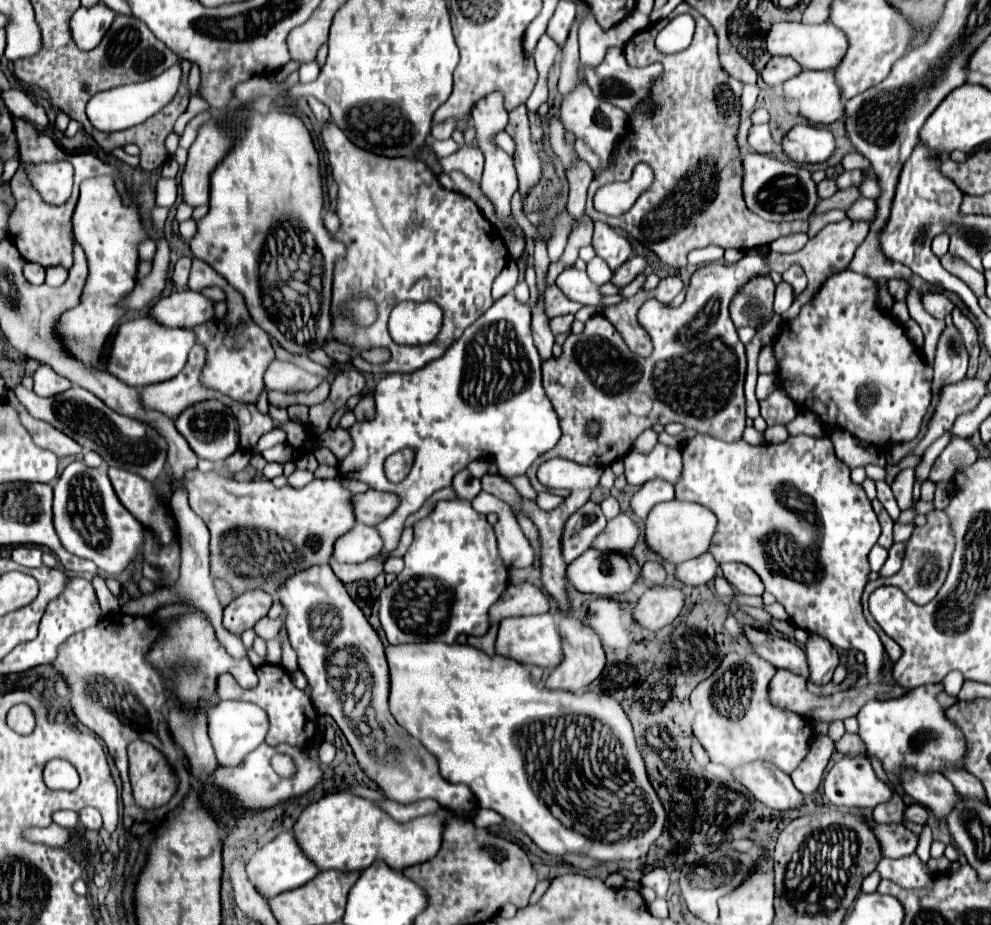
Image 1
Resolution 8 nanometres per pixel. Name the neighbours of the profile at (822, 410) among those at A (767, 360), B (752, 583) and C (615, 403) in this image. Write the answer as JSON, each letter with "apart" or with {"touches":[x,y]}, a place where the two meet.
{"A":{"touches":[774,358]},"B":"apart","C":{"touches":[814,294]}}

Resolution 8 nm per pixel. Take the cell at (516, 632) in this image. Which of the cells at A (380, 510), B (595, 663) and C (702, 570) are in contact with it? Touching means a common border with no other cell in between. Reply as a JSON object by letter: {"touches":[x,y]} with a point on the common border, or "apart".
{"A":"apart","B":{"touches":[560,646]},"C":"apart"}

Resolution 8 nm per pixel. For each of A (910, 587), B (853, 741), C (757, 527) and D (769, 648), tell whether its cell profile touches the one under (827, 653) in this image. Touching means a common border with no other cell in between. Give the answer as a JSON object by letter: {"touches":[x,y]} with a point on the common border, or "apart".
{"A":"apart","B":"apart","C":{"touches":[826,639]},"D":{"touches":[807,662]}}

